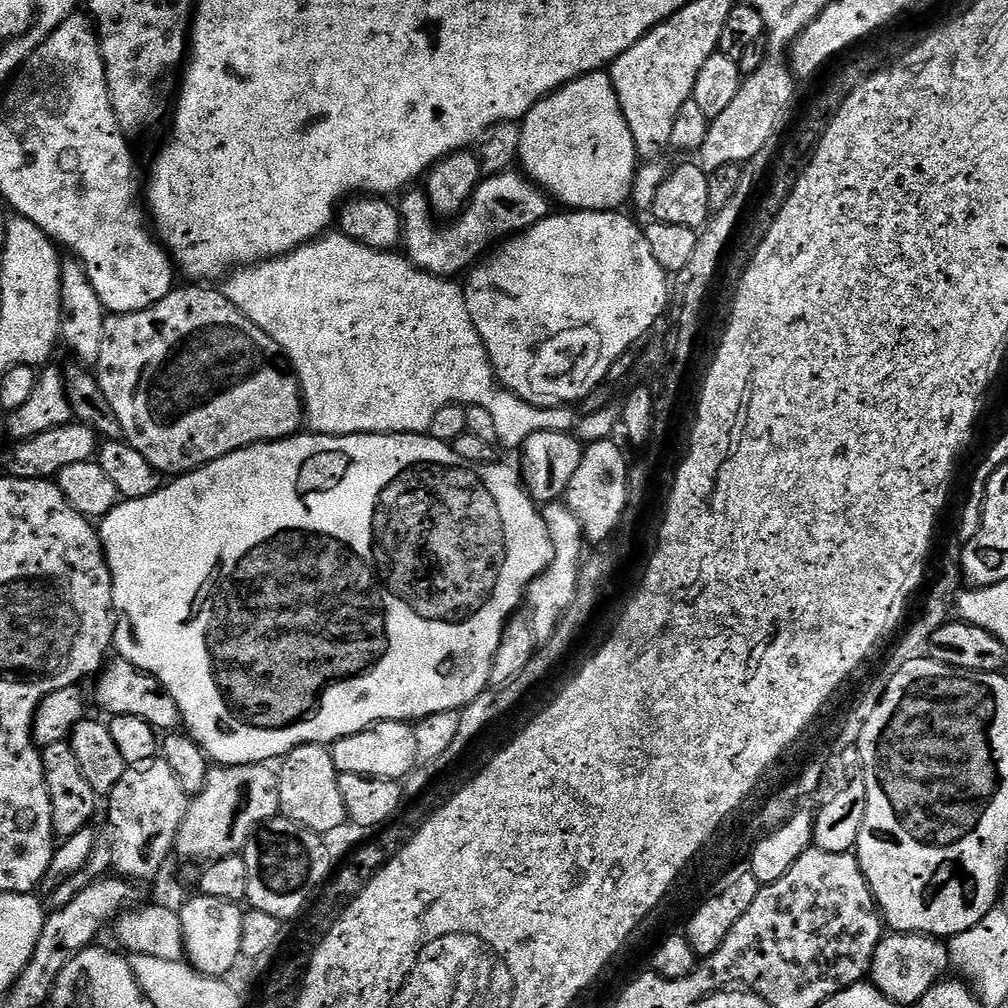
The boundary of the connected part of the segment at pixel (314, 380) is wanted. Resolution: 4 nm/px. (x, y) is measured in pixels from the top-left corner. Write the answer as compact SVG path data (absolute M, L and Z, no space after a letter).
M325 234L318 240L311 240L308 244L303 244L301 248L295 248L286 256L275 256L272 260L261 260L255 264L237 267L223 281L225 284L222 284L222 291L228 301L242 314L246 314L246 318L250 318L250 322L254 322L254 326L266 330L266 334L270 334L270 338L274 338L274 342L278 342L278 346L287 356L288 362L296 374L296 381L300 384L300 394L304 398L304 419L307 427L312 427L309 429L318 436L362 436L393 432L424 434L427 433L434 414L438 414L438 410L442 410L442 406L473 404L482 406L482 410L487 410L493 416L494 430L498 430L498 444L501 449L519 449L527 442L530 435L537 434L538 431L571 433L574 428L574 412L571 407L537 406L533 401L523 400L521 396L516 396L513 392L508 391L497 380L496 371L492 369L492 363L486 354L486 346L482 342L478 330L474 330L474 322L470 322L470 310L466 310L463 287L451 279L423 272L411 260L403 255L400 255L401 257L396 255L400 254L395 251L379 252L370 246L362 246L339 234Z

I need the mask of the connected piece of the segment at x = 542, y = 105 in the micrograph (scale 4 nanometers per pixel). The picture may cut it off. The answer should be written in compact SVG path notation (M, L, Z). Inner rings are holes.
M604 70L591 72L563 84L557 92L539 100L520 124L518 164L523 175L544 189L557 205L564 204L560 206L565 209L577 212L615 212L623 209L623 204L627 205L632 195L638 157L611 75Z

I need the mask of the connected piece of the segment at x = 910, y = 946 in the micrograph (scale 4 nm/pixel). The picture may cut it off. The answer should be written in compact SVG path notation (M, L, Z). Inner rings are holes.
M917 932L885 935L874 950L870 969L871 983L880 992L902 1006L914 1006L941 979L940 972L949 965L947 947L935 936L919 936Z

